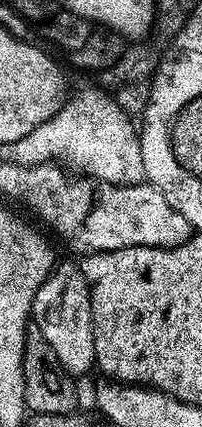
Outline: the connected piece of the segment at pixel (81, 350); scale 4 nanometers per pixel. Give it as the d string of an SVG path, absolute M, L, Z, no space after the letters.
M58 264L49 278L35 291L33 300L32 324L38 325L47 335L47 343L55 347L55 355L59 355L59 363L70 375L85 373L95 365L95 339L93 338L93 316L91 315L91 299L89 284L80 268L74 265Z

